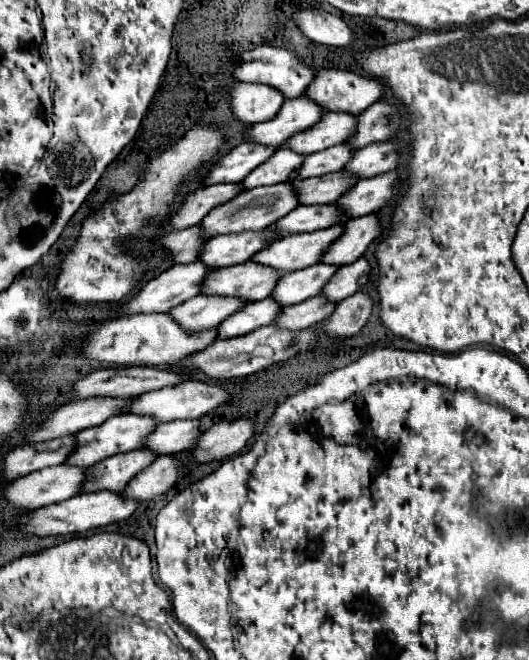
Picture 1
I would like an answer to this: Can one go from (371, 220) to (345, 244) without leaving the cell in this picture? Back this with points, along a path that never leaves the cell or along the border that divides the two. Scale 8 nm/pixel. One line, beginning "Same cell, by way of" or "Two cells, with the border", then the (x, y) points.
Same cell, by way of (353, 232)

